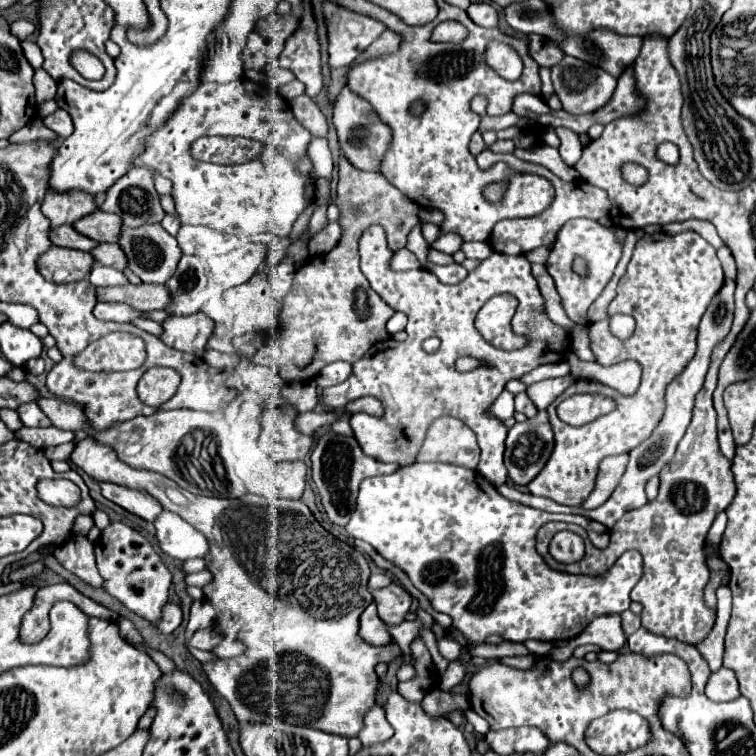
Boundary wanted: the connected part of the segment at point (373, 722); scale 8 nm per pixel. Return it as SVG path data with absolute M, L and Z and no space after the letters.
M374 705L366 717L364 717L364 729L360 731L358 739L362 741L364 747L372 745L372 743L380 743L386 741L394 735L394 729L390 727L390 723L384 717L384 709L380 705Z

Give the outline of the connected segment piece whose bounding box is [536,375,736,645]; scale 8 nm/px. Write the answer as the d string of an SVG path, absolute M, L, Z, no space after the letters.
M718 375L716 377L708 377L704 381L704 387L700 389L695 399L693 407L692 421L684 433L684 437L678 443L676 455L674 459L660 471L660 493L654 501L646 503L640 509L634 509L630 513L626 513L614 527L610 533L610 543L606 549L596 549L594 545L586 545L586 555L572 565L564 565L559 563L549 553L550 539L558 533L558 531L572 531L576 535L580 535L584 541L588 541L588 537L584 535L584 529L578 525L568 525L568 523L546 523L542 529L538 530L536 538L536 549L552 569L556 571L564 571L564 573L572 573L572 575L602 575L606 573L614 561L628 549L636 549L642 555L642 567L644 573L640 577L640 581L636 583L636 587L630 593L632 601L638 601L644 605L642 611L642 627L648 629L654 635L662 635L662 637L670 637L670 639L678 639L684 641L688 645L698 645L706 639L706 635L712 631L714 621L716 621L716 611L710 609L704 603L704 585L708 583L710 571L706 565L706 557L704 557L704 543L706 543L706 535L708 529L714 521L714 517L724 511L734 495L736 495L736 487L734 487L734 477L730 471L730 463L728 459L724 459L724 455L718 449L718 441L716 441L716 411L712 405L712 393L716 389L718 383Z

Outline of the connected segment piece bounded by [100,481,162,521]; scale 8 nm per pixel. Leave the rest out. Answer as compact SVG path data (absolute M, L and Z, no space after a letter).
M100 483L102 487L102 495L110 501L114 501L116 505L124 507L126 511L146 519L146 521L154 521L156 515L160 515L162 505L158 503L158 499L154 499L152 495L148 495L146 491L140 489L130 489L126 485L116 485L116 483Z

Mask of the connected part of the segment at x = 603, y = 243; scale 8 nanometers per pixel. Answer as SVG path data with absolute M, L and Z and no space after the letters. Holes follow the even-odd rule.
M572 219L560 229L556 243L550 249L550 255L546 259L546 269L552 275L552 279L556 281L556 289L562 297L564 309L574 323L586 323L588 307L598 299L598 295L604 291L604 287L608 285L608 281L614 275L614 269L622 255L622 243L618 241L614 231L616 231L616 227L600 225L598 221L592 221L592 219ZM576 255L580 255L588 261L588 267L590 267L588 277L578 277L572 271L572 261Z

